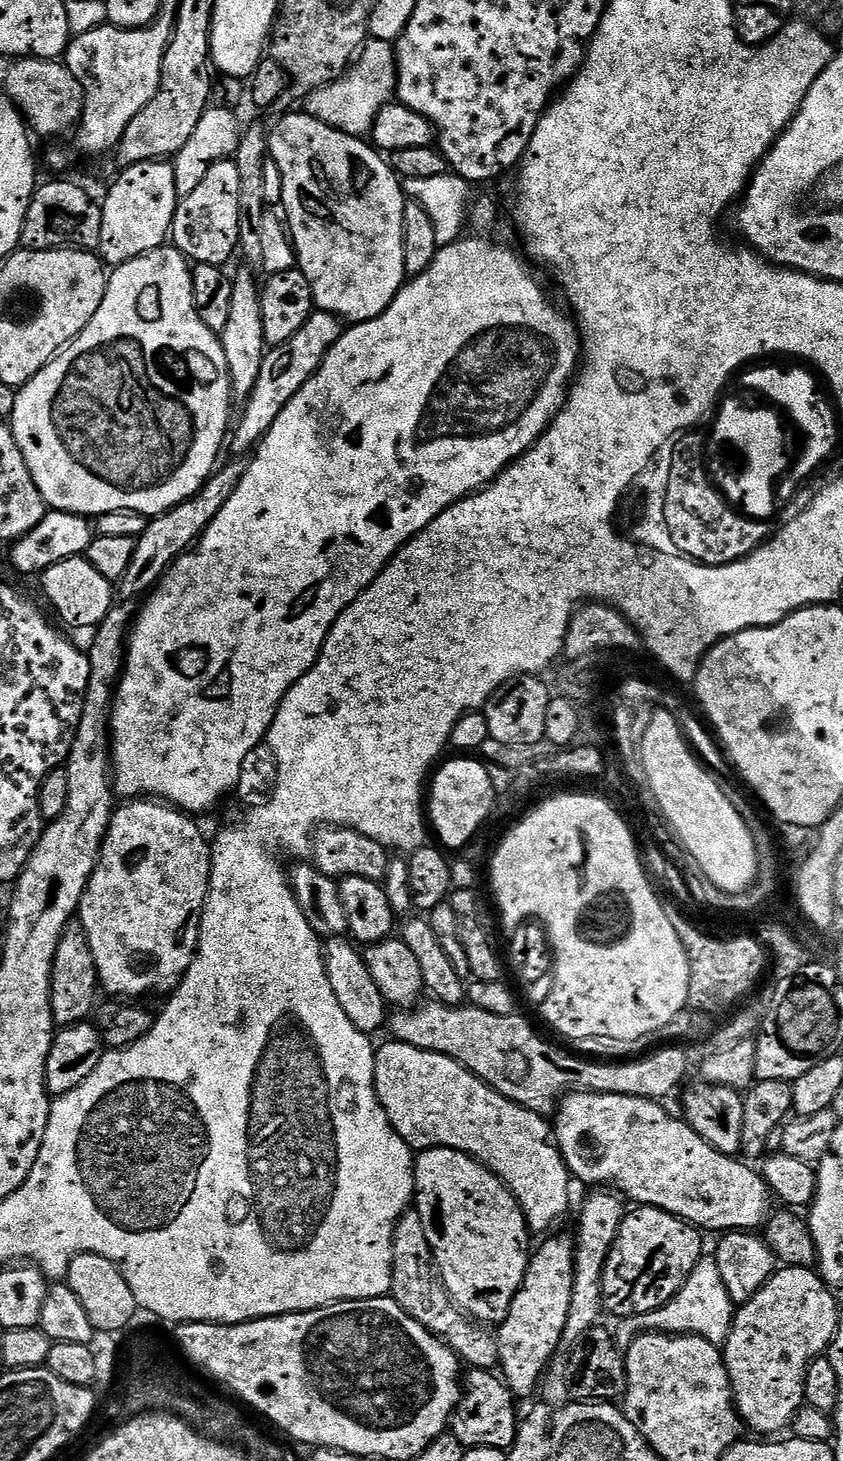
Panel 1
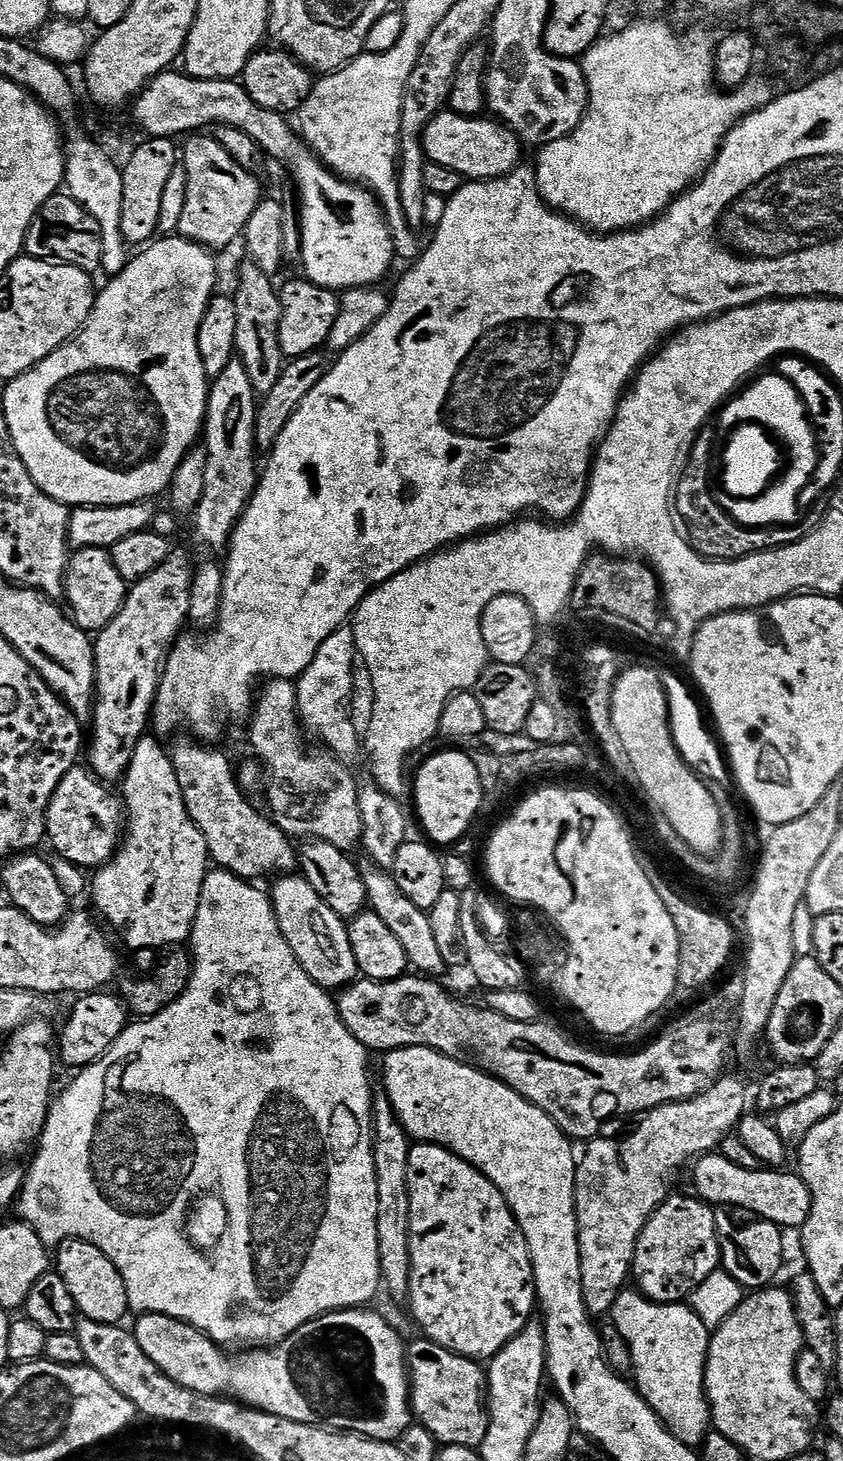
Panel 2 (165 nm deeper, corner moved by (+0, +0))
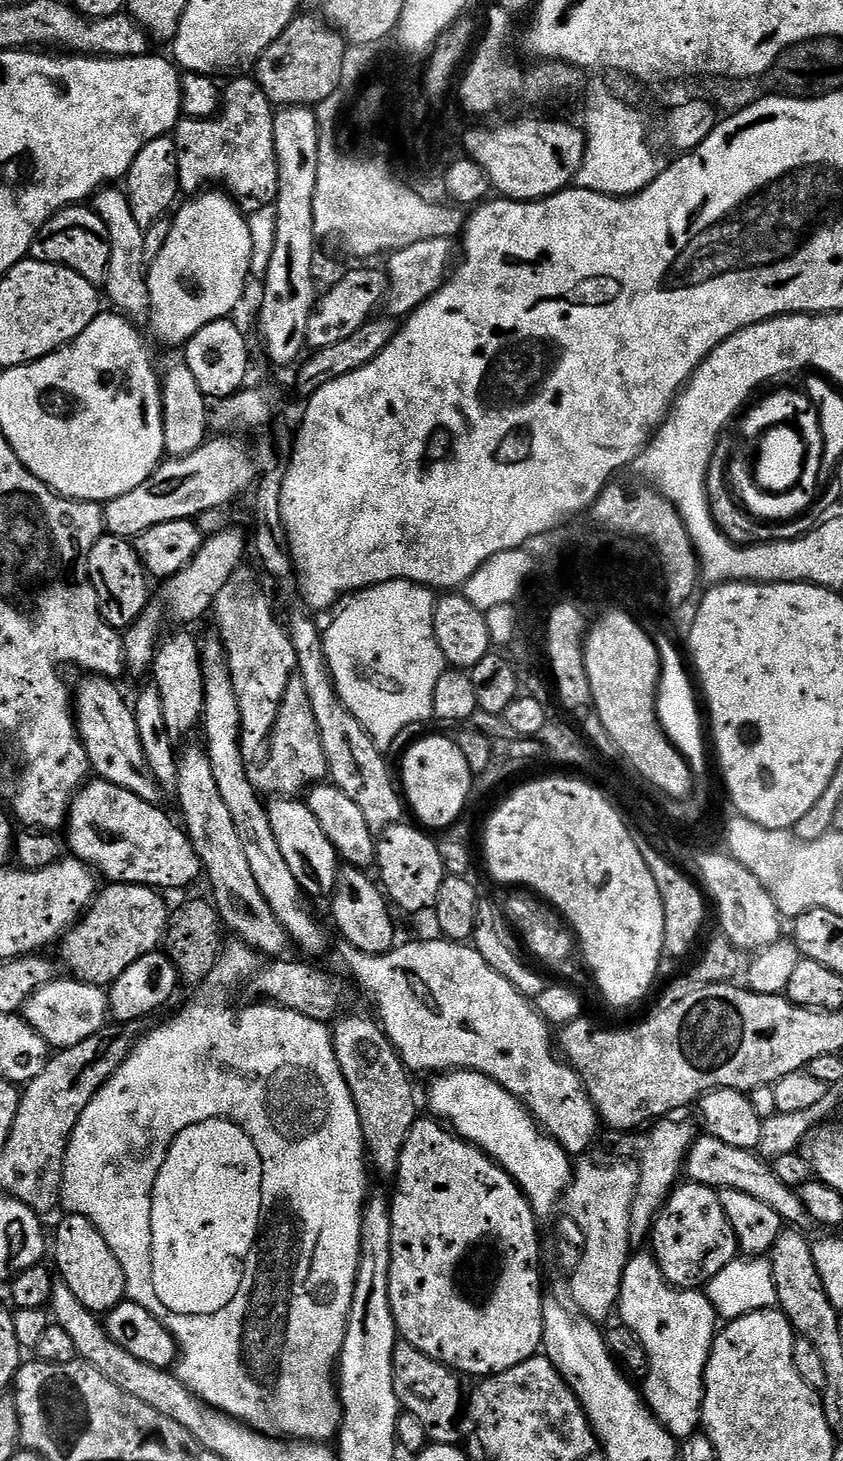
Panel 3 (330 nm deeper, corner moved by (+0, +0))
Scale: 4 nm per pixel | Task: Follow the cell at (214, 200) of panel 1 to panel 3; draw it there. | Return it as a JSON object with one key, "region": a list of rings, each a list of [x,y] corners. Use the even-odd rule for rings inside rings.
{"region":[[[251,75],[227,81],[222,92],[220,111],[211,120],[181,119],[174,129],[178,150],[178,178],[180,191],[184,194],[199,194],[209,186],[219,186],[236,201],[241,212],[249,214],[262,207],[275,205],[278,194],[278,162],[274,150],[274,106],[266,98],[262,86]]]}

